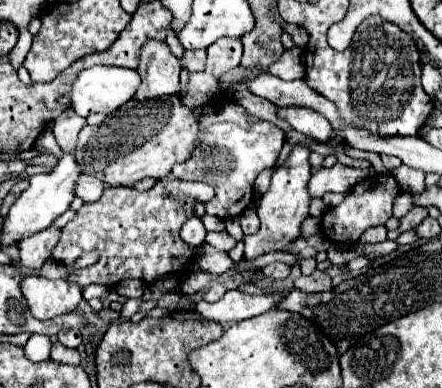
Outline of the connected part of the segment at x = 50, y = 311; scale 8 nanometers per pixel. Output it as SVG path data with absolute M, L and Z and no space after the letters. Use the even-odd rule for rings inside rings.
M27 276L21 282L29 310L39 320L49 320L73 312L81 302L81 288L69 280L49 280L43 276Z

